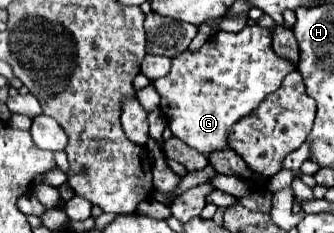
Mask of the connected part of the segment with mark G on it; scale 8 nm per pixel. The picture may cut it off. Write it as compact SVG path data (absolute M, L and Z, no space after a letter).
M247 25L239 33L219 31L197 53L181 53L173 59L169 75L153 81L153 87L161 95L159 109L173 135L207 155L229 147L231 127L251 115L269 93L279 89L291 71L293 65L275 57L269 29Z

